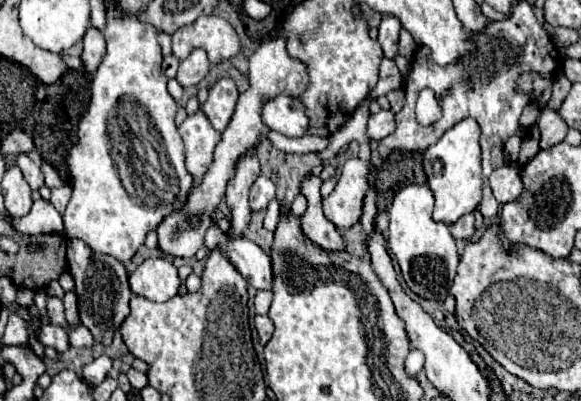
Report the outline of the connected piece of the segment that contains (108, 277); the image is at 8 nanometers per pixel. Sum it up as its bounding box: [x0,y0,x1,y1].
[68,239,132,345]

